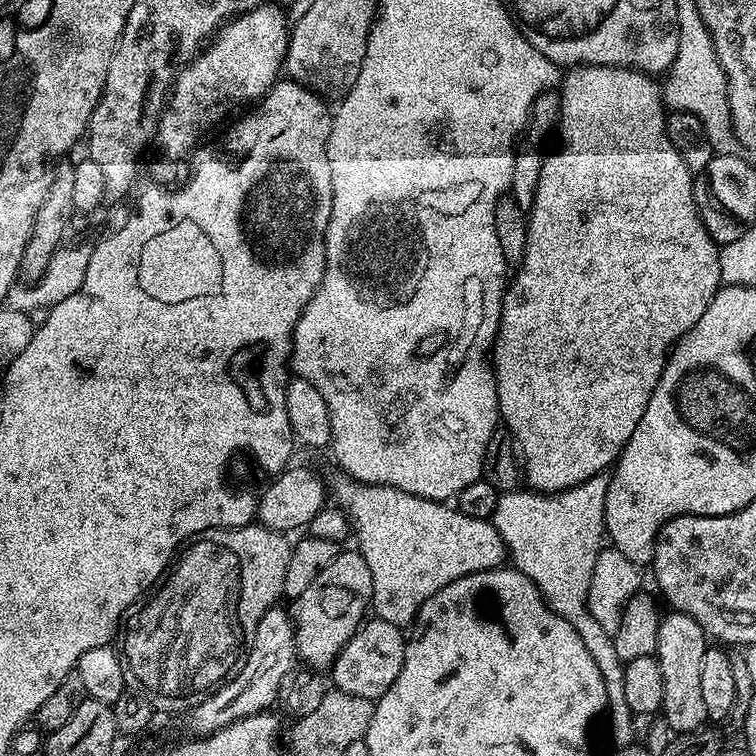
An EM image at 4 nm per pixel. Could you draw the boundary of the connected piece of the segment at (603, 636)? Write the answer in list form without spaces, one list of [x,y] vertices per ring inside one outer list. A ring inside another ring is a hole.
[[[601,474],[586,482],[580,483],[576,487],[567,488],[566,491],[555,493],[537,493],[531,490],[513,489],[510,492],[499,493],[495,502],[495,514],[490,521],[497,528],[506,546],[507,555],[511,565],[520,572],[526,574],[528,578],[537,586],[548,601],[549,606],[560,616],[566,618],[568,622],[577,630],[582,642],[586,645],[586,650],[590,651],[590,656],[598,662],[599,672],[603,676],[606,686],[608,707],[606,717],[610,720],[610,734],[613,745],[616,748],[627,748],[635,743],[634,717],[627,705],[626,694],[623,693],[624,662],[618,658],[617,650],[614,648],[612,635],[598,622],[588,610],[589,580],[593,574],[594,562],[597,561],[599,550],[603,543],[606,490],[608,489],[608,476]]]

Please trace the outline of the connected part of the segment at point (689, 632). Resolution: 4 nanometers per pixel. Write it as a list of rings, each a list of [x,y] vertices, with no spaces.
[[[675,610],[661,615],[654,655],[658,666],[662,666],[662,717],[673,733],[697,732],[709,723],[700,688],[702,654],[709,646],[709,637],[694,618]]]

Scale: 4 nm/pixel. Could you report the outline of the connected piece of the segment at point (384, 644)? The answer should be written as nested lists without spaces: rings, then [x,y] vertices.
[[[377,618],[365,619],[356,632],[342,646],[342,650],[332,661],[330,675],[339,691],[355,696],[379,698],[394,686],[398,678],[398,670],[402,670],[402,658],[406,643],[405,633],[398,625]]]

